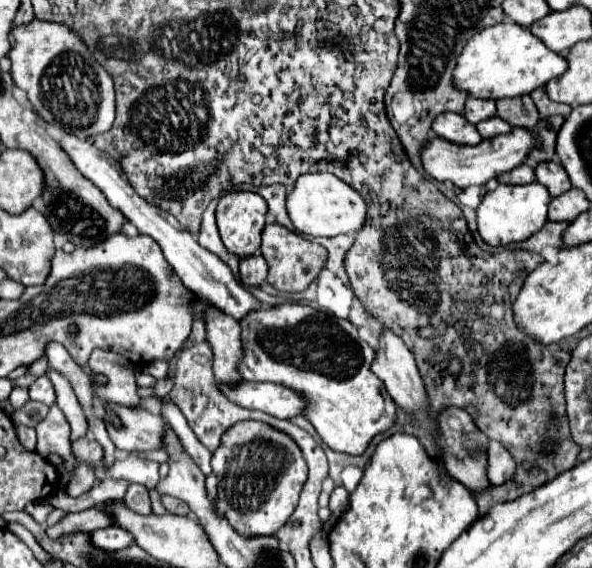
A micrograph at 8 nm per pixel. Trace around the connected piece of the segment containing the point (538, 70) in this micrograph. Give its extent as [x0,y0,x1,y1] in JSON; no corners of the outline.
[455,22,565,98]

